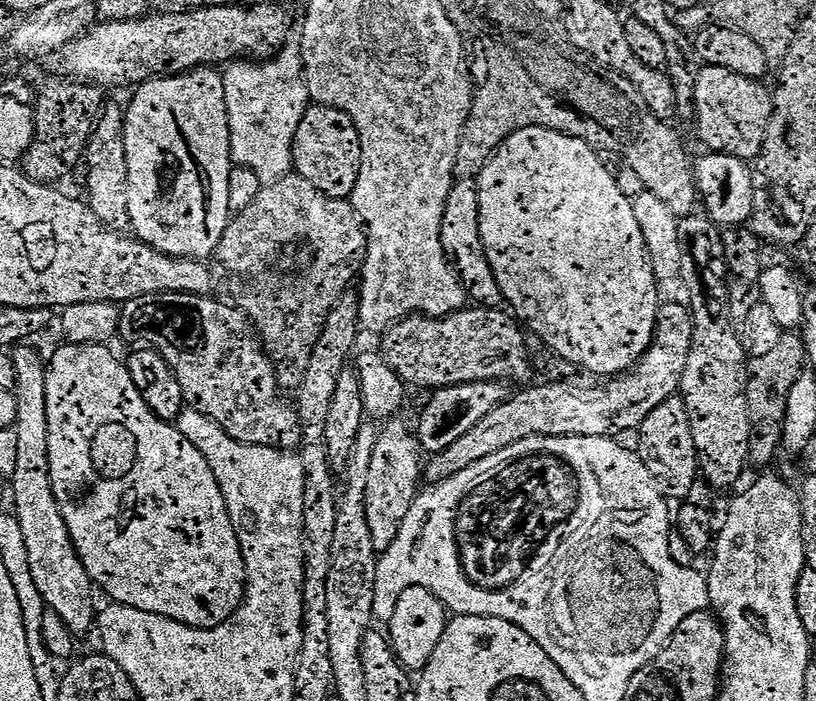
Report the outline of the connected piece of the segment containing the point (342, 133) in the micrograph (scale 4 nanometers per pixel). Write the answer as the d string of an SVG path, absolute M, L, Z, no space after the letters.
M312 106L308 108L308 113L305 116L308 124L304 124L304 132L300 132L300 166L296 169L298 173L299 179L309 180L309 182L313 183L314 186L318 188L323 194L328 195L330 198L334 200L347 201L349 197L353 195L361 187L362 181L360 182L360 174L362 178L362 173L366 168L366 157L364 154L364 141L360 139L360 131L358 130L358 126L356 123L350 118L350 114L343 112L342 110L338 110L337 108L326 108L323 106Z

